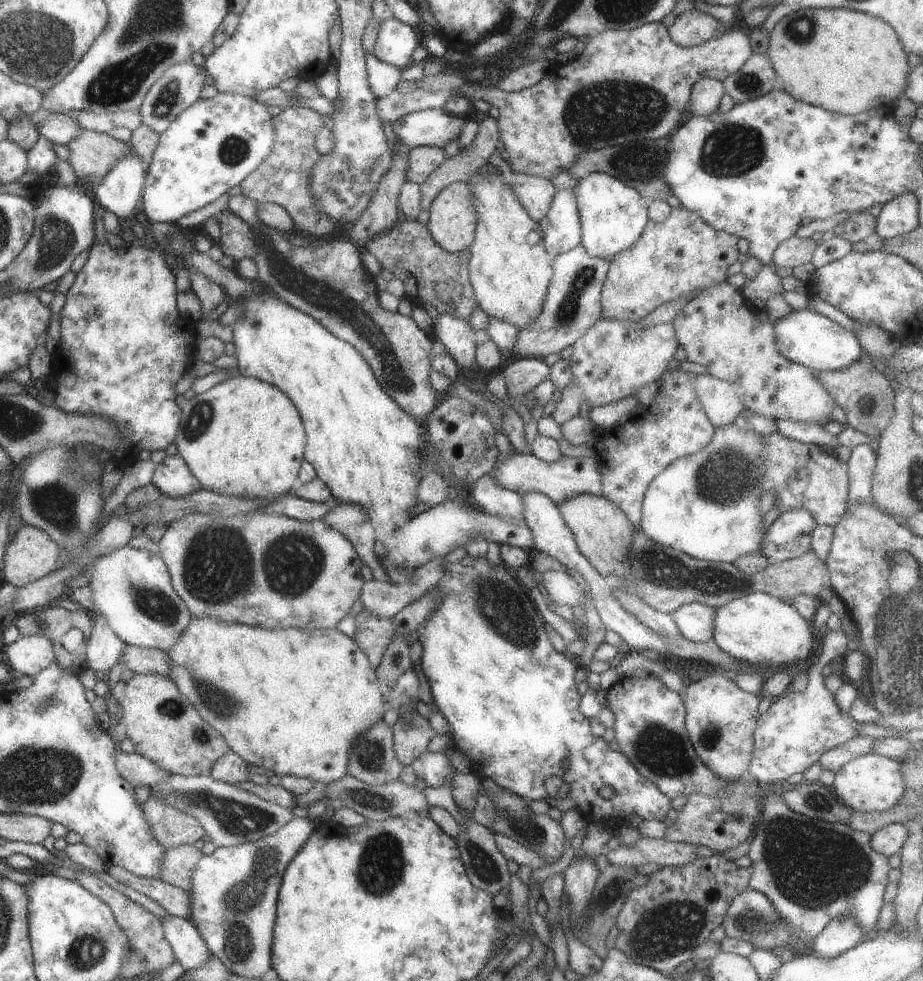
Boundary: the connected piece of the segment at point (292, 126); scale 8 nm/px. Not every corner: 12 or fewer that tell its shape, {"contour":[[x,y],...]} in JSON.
{"contour":[[315,111],[271,117],[274,142],[238,185],[256,203],[282,206],[296,233],[336,234],[310,193],[321,156]]}

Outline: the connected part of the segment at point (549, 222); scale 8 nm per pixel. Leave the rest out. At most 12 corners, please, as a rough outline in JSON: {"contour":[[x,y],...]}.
{"contour":[[573,191],[555,192],[536,223],[553,259],[580,243]]}

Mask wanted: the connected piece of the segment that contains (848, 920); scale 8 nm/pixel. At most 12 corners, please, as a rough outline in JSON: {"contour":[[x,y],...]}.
{"contour":[[853,917],[832,918],[811,953],[831,958],[866,937]]}

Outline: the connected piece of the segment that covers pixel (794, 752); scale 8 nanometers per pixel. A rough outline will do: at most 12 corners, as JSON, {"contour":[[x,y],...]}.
{"contour":[[821,667],[756,720],[744,777],[779,784],[856,735]]}

